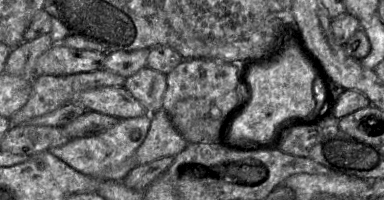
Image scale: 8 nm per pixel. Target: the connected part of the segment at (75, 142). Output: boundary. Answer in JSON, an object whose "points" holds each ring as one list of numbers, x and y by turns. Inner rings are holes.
{"points":[[146,114,136,118,120,119,118,124,101,133,87,137,72,138,66,144,59,147,50,148,49,151,70,167,84,175,92,176,100,180,123,181,133,168,139,166,137,165,135,153,148,133,150,122,151,114],[134,130,139,130,140,132,140,137,136,140,131,138,131,133]]}

